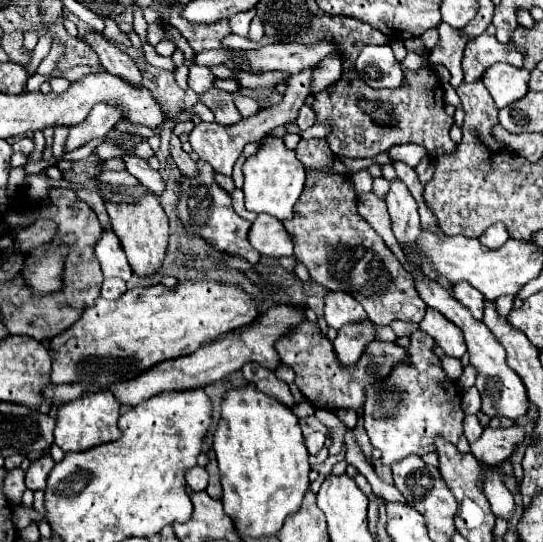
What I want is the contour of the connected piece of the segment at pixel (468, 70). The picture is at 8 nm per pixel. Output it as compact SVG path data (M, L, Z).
M484 32L468 42L464 50L462 69L465 72L465 82L481 80L483 72L495 62L509 62L513 66L523 68L523 56L517 50L499 44L495 36Z

